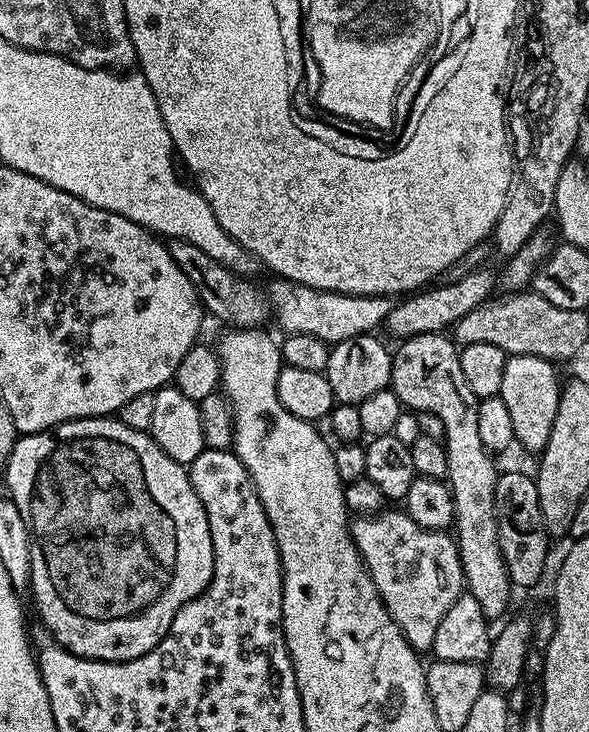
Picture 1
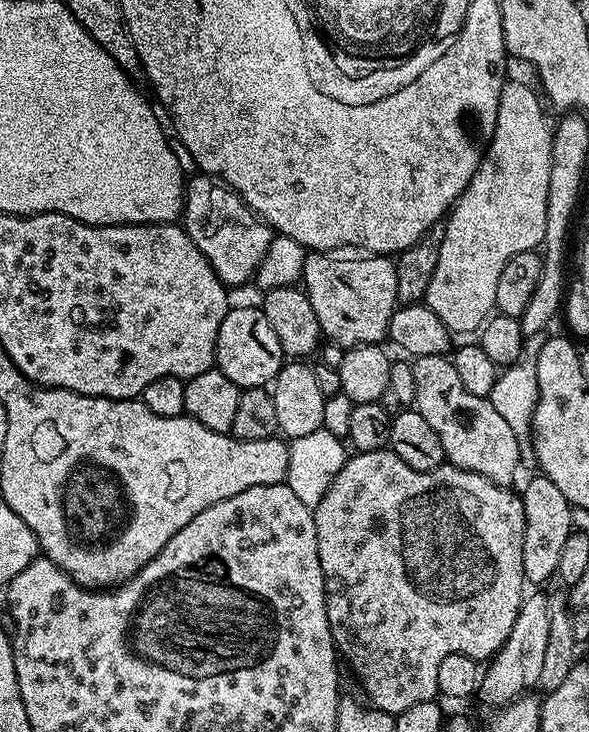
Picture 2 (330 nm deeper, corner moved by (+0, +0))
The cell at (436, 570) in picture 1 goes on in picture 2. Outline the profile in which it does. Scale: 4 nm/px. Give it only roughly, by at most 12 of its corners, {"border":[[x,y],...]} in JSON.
{"border":[[345,459],[312,517],[371,707],[436,700],[526,595],[524,507],[447,462]]}

